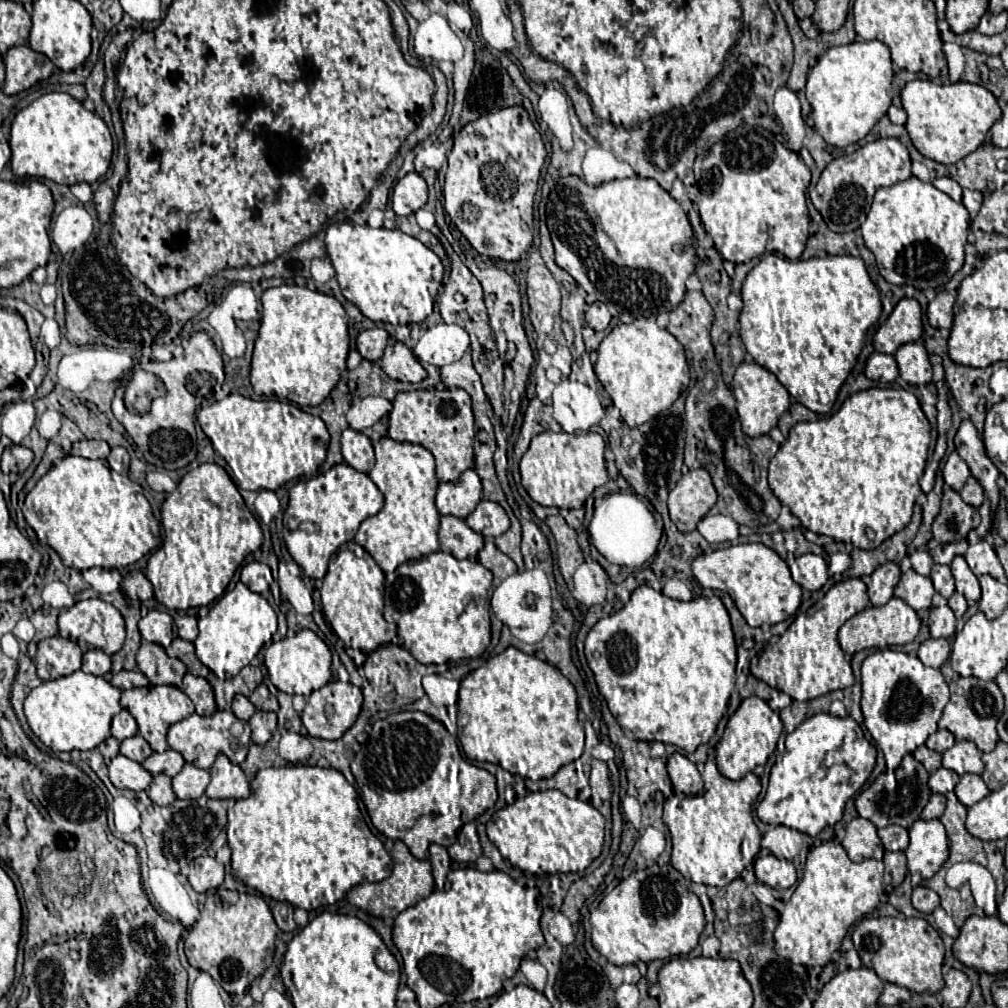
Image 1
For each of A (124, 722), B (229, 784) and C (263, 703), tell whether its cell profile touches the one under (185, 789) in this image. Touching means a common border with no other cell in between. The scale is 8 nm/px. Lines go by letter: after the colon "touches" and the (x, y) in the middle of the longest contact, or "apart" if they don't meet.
A: apart
B: touches (209, 781)
C: apart

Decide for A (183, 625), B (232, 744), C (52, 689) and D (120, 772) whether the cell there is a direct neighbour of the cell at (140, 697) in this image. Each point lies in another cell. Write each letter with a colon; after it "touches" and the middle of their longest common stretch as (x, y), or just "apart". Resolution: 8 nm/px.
A: apart
B: touches (173, 724)
C: touches (119, 699)
D: apart

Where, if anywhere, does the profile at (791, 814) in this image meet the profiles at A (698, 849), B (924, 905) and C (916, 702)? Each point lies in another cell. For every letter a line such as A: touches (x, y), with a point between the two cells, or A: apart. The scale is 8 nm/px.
A: touches (754, 813)
B: apart
C: touches (868, 735)

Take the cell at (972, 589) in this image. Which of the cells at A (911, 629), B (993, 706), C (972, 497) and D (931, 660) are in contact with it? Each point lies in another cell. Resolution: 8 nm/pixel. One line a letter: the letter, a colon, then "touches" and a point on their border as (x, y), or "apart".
A: apart
B: apart
C: apart
D: apart

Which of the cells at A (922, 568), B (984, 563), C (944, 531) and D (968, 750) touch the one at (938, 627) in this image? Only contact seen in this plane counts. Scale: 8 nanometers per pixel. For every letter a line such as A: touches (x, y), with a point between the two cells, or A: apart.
A: apart
B: apart
C: apart
D: apart

